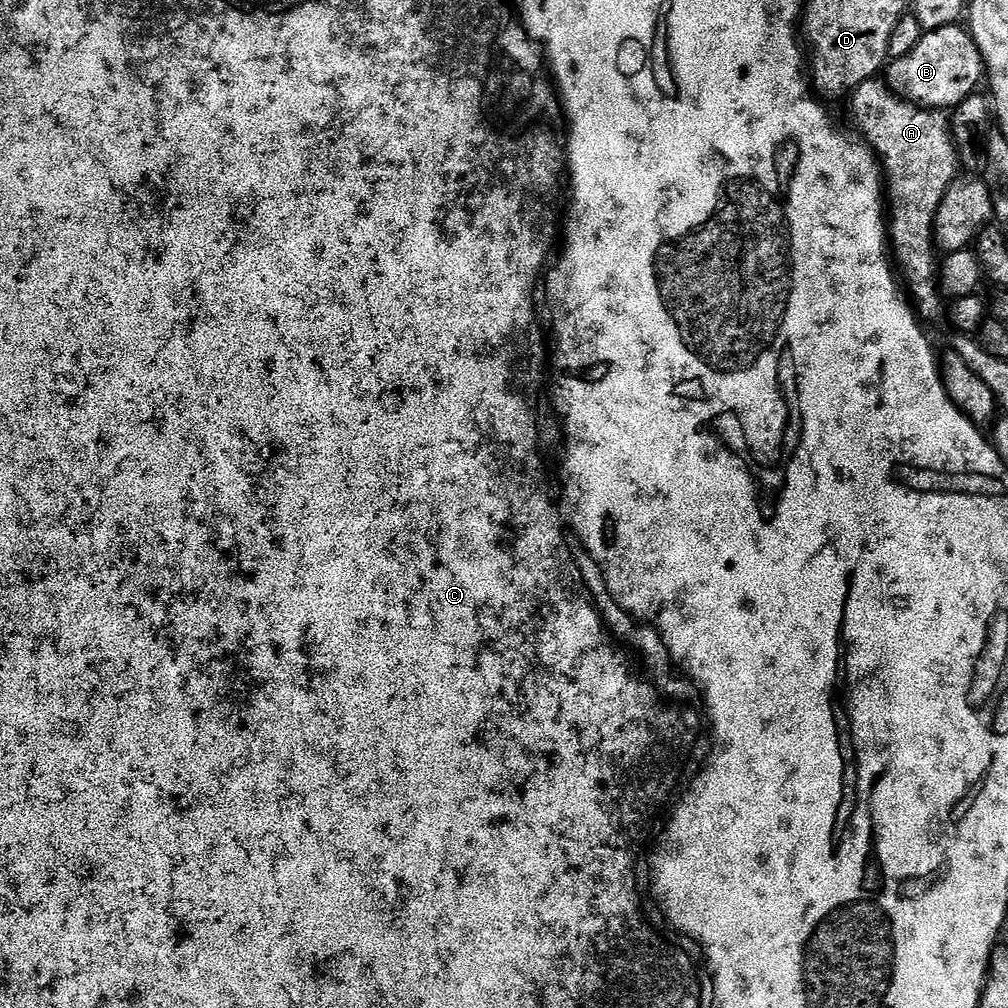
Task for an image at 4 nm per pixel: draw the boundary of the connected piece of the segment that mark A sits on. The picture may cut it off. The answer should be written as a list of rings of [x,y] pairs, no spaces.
[[[880,78],[862,82],[862,86],[858,86],[850,94],[851,100],[852,120],[857,128],[855,131],[875,152],[882,169],[882,180],[886,185],[886,227],[899,279],[906,285],[907,295],[910,297],[912,307],[916,310],[917,317],[924,322],[940,320],[946,316],[946,308],[944,312],[946,300],[940,291],[938,279],[938,249],[934,235],[936,215],[938,206],[942,206],[942,198],[946,190],[958,176],[956,139],[952,137],[949,117],[943,111],[921,108],[911,100],[905,100],[904,97],[896,95]]]

